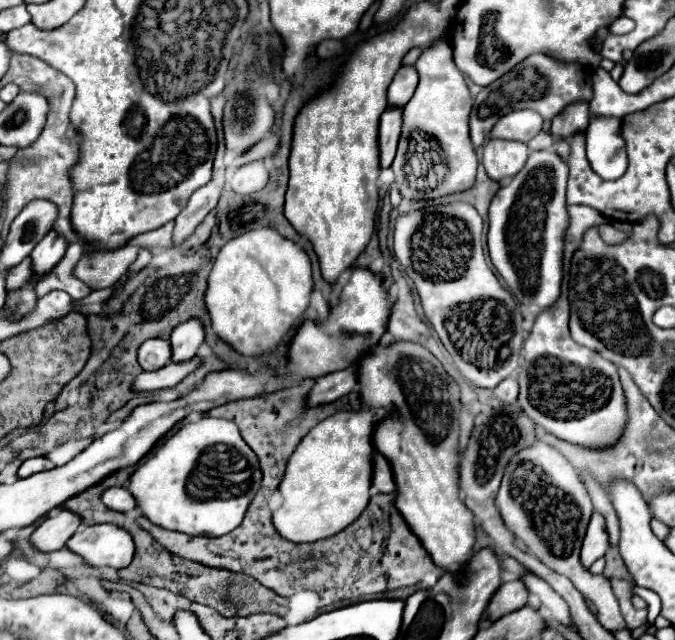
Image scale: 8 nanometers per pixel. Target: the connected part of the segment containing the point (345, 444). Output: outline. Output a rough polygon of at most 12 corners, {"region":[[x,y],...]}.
{"region":[[336,411],[292,453],[272,521],[310,543],[368,505],[384,411]]}

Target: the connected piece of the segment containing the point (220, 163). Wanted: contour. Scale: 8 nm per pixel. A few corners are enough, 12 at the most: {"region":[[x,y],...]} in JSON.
{"region":[[226,97],[212,99],[217,133],[212,181],[196,189],[174,219],[174,243],[182,243],[216,207],[224,187]]}

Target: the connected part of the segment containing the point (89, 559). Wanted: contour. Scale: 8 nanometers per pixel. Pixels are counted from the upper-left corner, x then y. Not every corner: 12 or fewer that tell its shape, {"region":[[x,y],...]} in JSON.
{"region":[[112,523],[76,531],[66,547],[90,565],[128,567],[132,535]]}

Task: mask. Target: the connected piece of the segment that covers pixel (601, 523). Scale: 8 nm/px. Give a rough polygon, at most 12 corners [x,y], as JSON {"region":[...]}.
{"region":[[594,511],[582,545],[582,563],[590,567],[608,549],[604,517]]}

